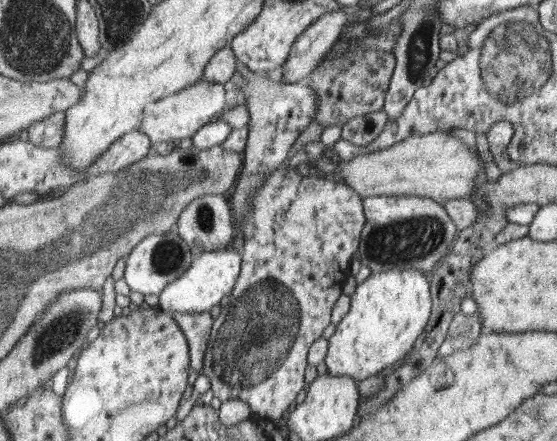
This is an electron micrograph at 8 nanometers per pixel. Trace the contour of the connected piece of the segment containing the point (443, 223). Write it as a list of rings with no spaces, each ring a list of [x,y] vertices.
[[[382,195],[364,197],[364,214],[367,224],[364,225],[362,240],[360,241],[360,262],[368,266],[371,272],[384,270],[420,270],[429,277],[436,264],[452,250],[452,244],[457,238],[458,230],[450,215],[446,213],[443,204],[428,197],[418,195]]]

